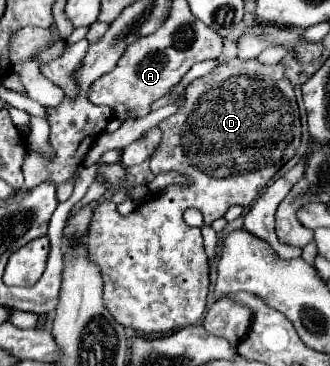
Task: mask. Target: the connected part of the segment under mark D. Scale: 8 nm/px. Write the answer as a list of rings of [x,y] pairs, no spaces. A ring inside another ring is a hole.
[[[238,57],[222,59],[208,75],[194,79],[186,89],[184,105],[174,115],[160,121],[158,127],[162,129],[162,143],[150,159],[150,171],[154,175],[178,171],[180,175],[190,177],[192,183],[170,185],[128,215],[120,215],[112,201],[104,201],[94,211],[88,235],[88,259],[100,267],[104,279],[104,307],[120,325],[132,327],[142,335],[196,325],[206,309],[210,285],[208,255],[204,253],[200,229],[186,225],[182,213],[194,207],[204,215],[204,221],[212,225],[212,221],[222,217],[230,205],[250,207],[278,169],[294,157],[302,135],[294,87],[284,75],[284,65],[264,65],[258,59]]]

